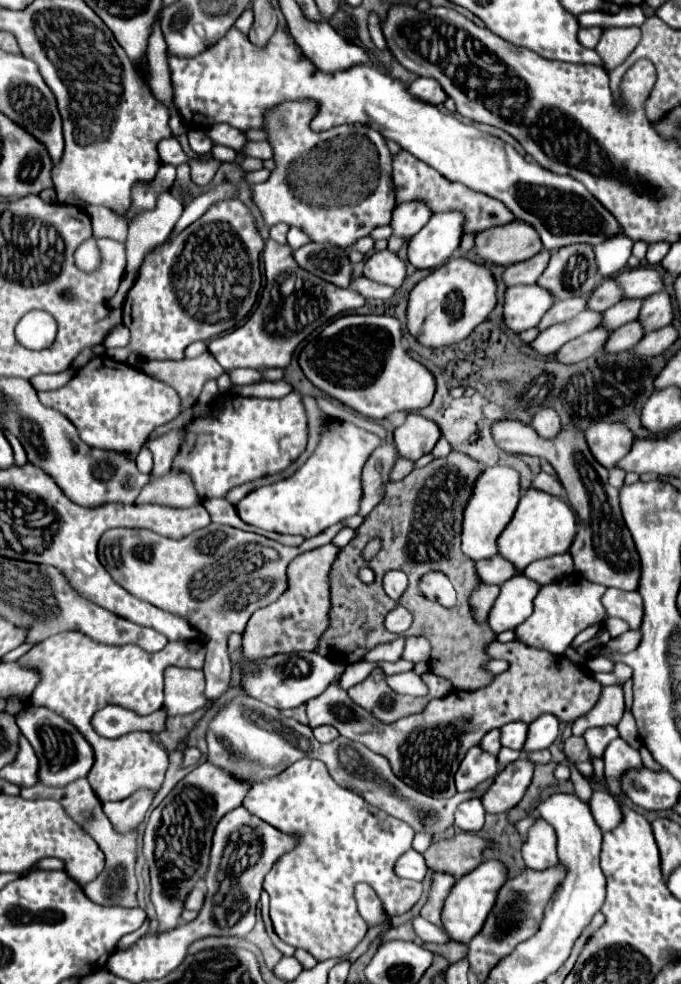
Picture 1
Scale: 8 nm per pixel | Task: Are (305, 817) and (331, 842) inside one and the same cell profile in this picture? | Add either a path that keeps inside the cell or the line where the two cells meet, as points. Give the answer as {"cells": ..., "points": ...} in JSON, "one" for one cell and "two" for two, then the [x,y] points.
{"cells":"one","points":[[320,826]]}

